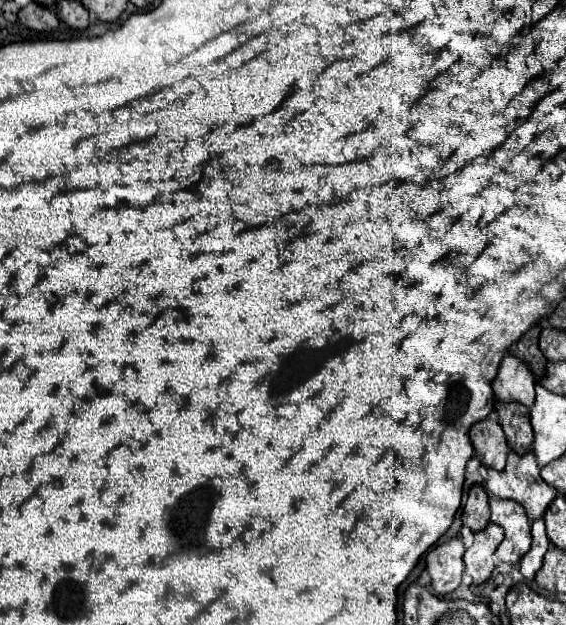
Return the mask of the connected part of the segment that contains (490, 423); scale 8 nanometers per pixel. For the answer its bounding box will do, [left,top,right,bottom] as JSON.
[469,418,509,470]

